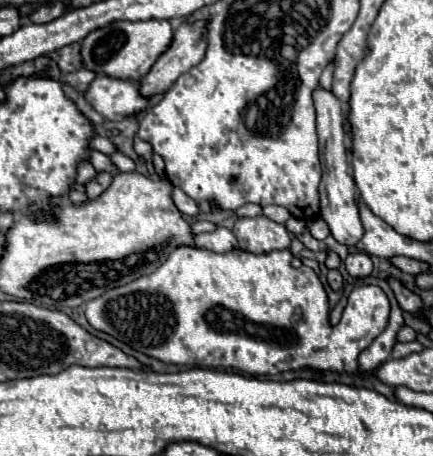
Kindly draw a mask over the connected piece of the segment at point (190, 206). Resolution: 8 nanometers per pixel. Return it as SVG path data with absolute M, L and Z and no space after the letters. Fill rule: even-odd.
M175 187L175 189L173 189L173 199L175 199L175 205L179 207L179 211L181 211L183 215L193 217L193 215L199 215L199 213L201 213L201 209L199 209L197 201L195 201L195 199L191 199L189 195L185 195L183 191L179 191L179 187Z

